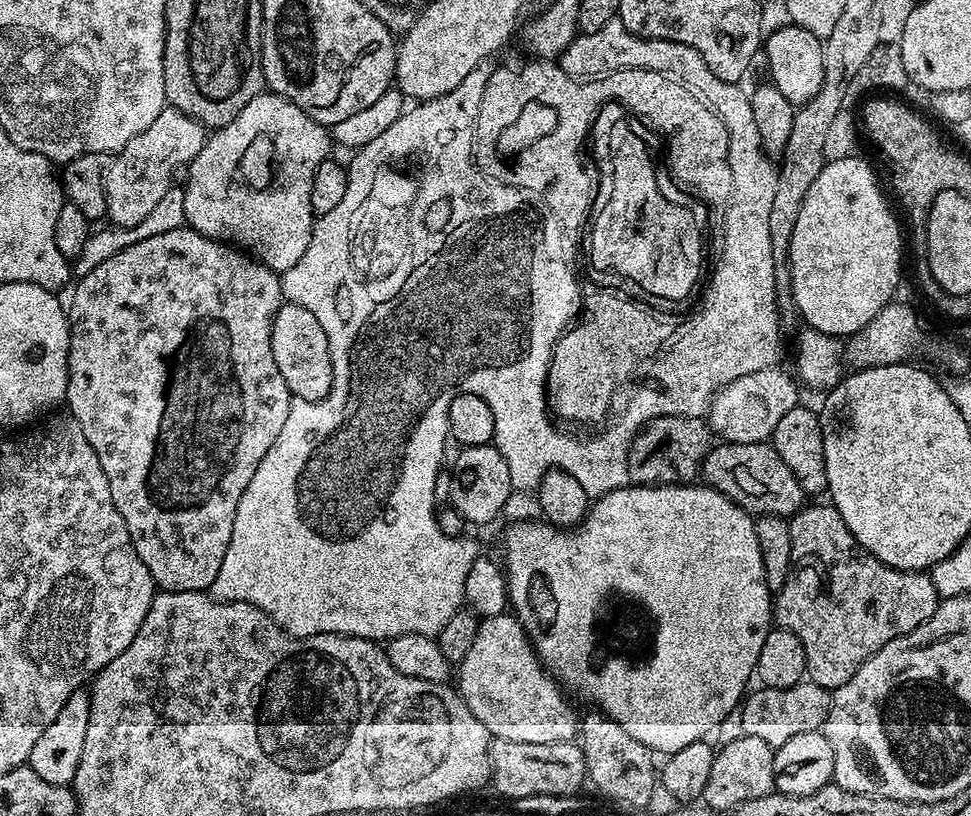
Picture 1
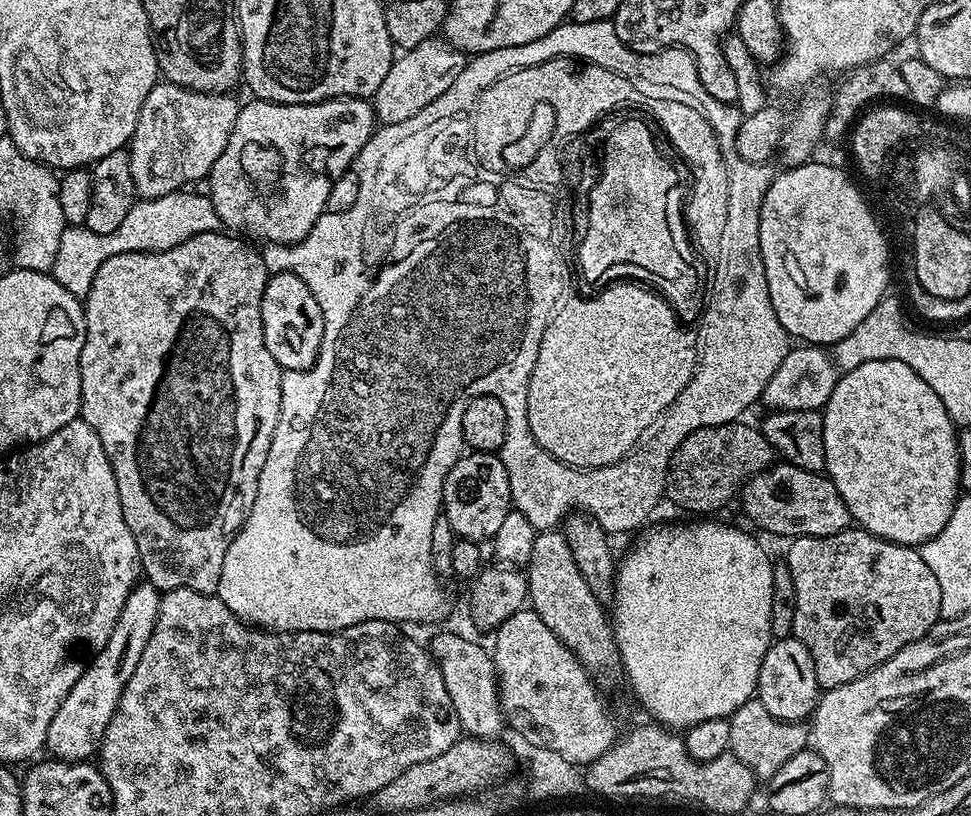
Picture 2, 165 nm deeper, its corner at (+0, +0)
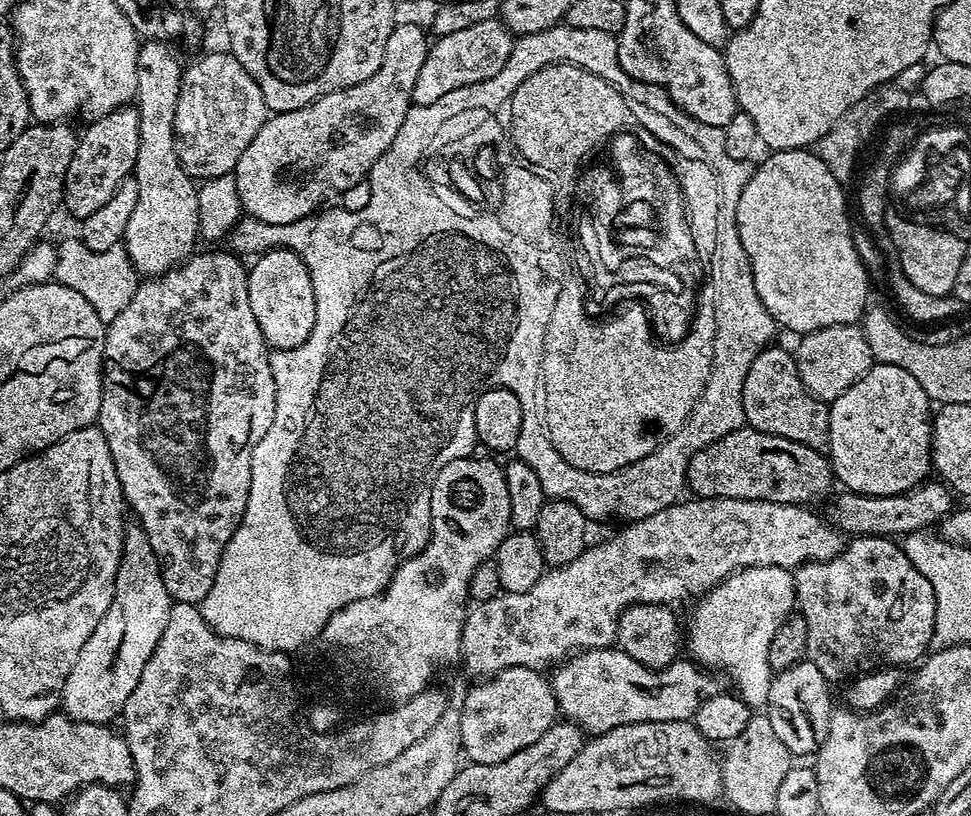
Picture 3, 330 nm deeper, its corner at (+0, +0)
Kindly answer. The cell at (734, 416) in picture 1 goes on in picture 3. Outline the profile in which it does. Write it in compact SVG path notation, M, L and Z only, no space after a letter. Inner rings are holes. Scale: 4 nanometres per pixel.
M856 324L826 326L822 330L803 333L799 340L800 345L794 348L798 378L802 378L802 386L806 386L806 390L819 400L837 400L850 390L850 386L854 386L854 382L858 382L858 378L872 369L872 351L864 337L863 327Z

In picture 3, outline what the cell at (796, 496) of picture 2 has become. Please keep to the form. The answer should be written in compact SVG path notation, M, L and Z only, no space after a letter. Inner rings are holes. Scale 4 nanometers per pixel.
M925 482L911 488L908 492L896 494L894 496L863 496L860 492L841 491L841 496L829 506L826 511L826 519L833 528L840 529L841 533L847 534L849 537L857 536L886 536L889 538L903 538L909 532L922 531L929 529L931 526L939 525L940 521L953 511L954 493L947 484L943 482Z

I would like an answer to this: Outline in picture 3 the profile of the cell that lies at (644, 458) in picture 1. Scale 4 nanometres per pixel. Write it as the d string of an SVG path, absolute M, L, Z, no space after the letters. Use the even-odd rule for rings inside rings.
M750 427L739 428L698 450L688 463L687 487L700 498L769 500L779 504L811 505L834 485L832 461L819 448L790 442Z

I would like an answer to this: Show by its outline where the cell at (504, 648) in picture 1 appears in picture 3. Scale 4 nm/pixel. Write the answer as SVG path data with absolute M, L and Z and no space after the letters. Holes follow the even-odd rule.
M619 647L589 648L575 653L563 661L551 673L552 693L556 695L556 706L559 715L565 721L583 728L593 737L614 730L618 726L630 726L642 722L682 722L691 721L696 715L698 706L722 690L721 677L709 669L688 658L677 658L667 668L647 668L642 662L634 662L630 654L620 651Z

